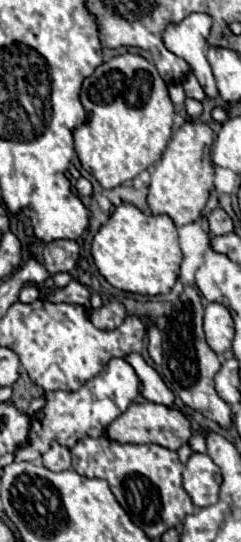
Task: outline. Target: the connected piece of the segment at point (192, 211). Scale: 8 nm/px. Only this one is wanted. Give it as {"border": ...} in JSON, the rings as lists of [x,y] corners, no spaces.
{"border":[[[186,120],[168,142],[162,160],[150,170],[152,182],[148,188],[148,204],[152,214],[168,214],[176,226],[190,224],[200,218],[214,186],[214,166],[206,148],[212,144],[214,132],[206,122]]]}

